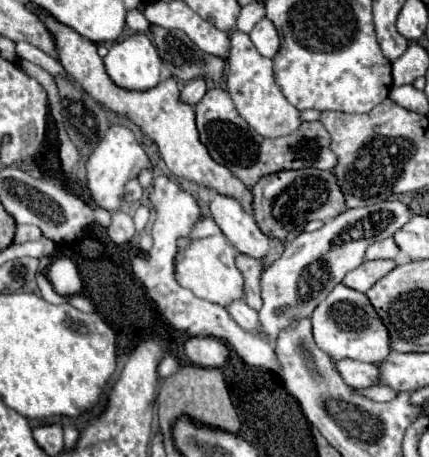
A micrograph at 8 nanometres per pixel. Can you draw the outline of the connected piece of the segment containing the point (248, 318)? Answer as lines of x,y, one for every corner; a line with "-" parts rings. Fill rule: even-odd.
241,300
241,302
231,302
231,304
227,306
227,312
229,312
229,316
231,316
243,330
247,330
247,332
251,332
251,334
257,334
257,328
259,328
257,312
255,312
253,308
249,308
249,306
245,304
245,300

